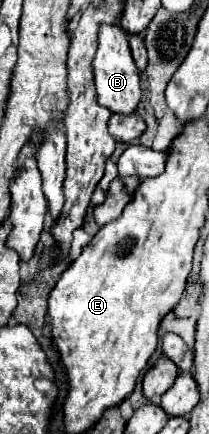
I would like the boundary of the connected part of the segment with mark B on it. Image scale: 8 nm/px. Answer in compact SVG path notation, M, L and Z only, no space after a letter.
M106 23L100 25L98 51L96 51L92 67L94 67L98 103L102 107L108 107L112 113L132 115L140 103L140 97L142 97L140 71L134 63L130 49L128 49L128 33L120 25L106 25Z

